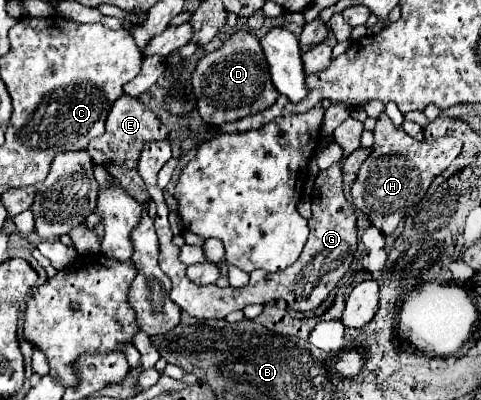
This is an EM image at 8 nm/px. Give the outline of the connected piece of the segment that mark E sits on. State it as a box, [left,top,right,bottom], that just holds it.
[87,94,169,204]

